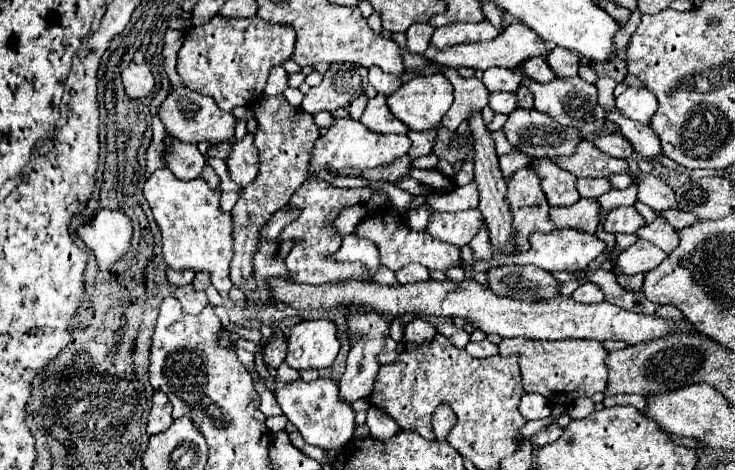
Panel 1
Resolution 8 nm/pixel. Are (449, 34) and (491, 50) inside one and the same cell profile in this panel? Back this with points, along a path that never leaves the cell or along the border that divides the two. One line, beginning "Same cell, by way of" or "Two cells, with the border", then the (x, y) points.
Two cells, with the border (431, 44), (442, 50), (444, 47), (452, 45), (492, 40), (500, 35), (501, 32), (504, 32), (503, 27)

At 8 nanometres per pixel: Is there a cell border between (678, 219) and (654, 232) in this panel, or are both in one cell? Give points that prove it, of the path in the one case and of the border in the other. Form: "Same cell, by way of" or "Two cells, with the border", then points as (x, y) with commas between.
Two cells, with the border (660, 214), (670, 225), (672, 225), (672, 227), (674, 227), (674, 229), (676, 229), (677, 232)

